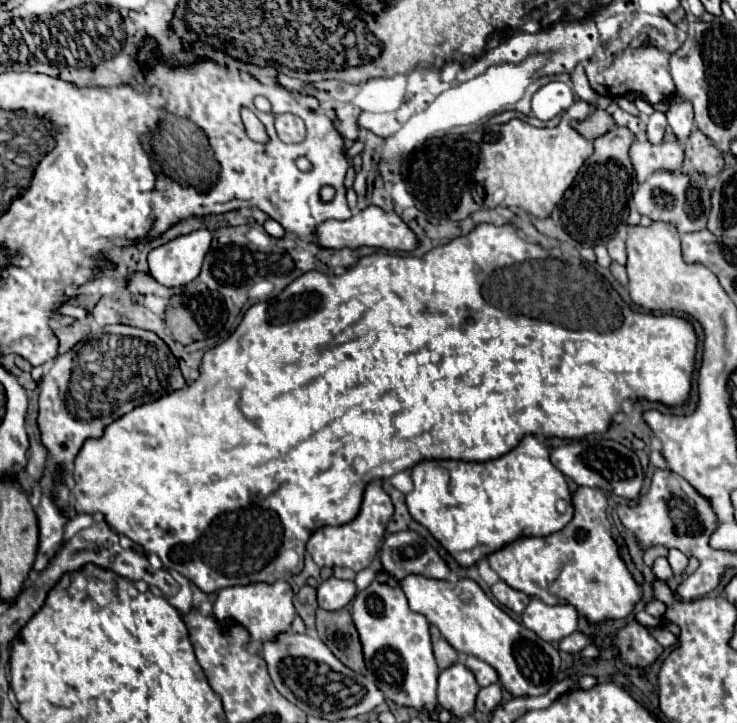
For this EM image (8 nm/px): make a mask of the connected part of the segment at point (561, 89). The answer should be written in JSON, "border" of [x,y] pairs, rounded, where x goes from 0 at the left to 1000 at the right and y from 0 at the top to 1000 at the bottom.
{"border":[[[749,112],[749,115],[733,120],[733,126],[725,129],[725,134],[722,134],[722,156],[733,167],[744,167],[744,165],[754,162],[757,156],[768,154],[776,142],[779,142],[776,123],[768,115]]]}

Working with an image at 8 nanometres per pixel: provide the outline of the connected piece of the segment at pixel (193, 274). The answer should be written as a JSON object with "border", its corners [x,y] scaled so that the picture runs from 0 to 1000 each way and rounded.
{"border":[[[269,317],[255,325],[244,325],[214,344],[206,344],[201,350],[204,380],[225,397],[258,391],[271,380],[271,369],[285,336],[288,320]]]}

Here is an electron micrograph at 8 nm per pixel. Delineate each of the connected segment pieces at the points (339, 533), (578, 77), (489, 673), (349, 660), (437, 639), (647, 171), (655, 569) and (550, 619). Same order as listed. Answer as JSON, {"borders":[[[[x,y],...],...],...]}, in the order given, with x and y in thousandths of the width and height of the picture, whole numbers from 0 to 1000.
{"borders":[[[[505,665],[505,668],[499,668],[497,679],[494,679],[488,710],[475,723],[456,726],[456,729],[445,726],[445,729],[429,732],[423,737],[415,759],[431,784],[475,784],[478,790],[486,793],[486,790],[502,784],[502,779],[507,776],[532,710],[535,710],[532,693],[529,693],[526,682],[518,676],[518,668]]],[[[787,95],[787,98],[776,98],[776,120],[779,120],[779,129],[787,134],[787,137],[792,137],[792,140],[798,140],[798,142],[809,142],[814,151],[822,151],[825,145],[828,145],[828,137],[825,134],[817,134],[817,131],[811,131],[809,126],[803,126],[803,120],[798,118],[798,109],[795,109],[795,104],[792,104],[792,95]]],[[[635,906],[635,909],[630,911],[630,920],[632,920],[635,925],[640,925],[640,928],[643,928],[646,942],[649,942],[649,947],[651,947],[651,950],[662,950],[662,947],[668,947],[668,945],[673,945],[673,942],[676,942],[676,931],[673,931],[673,925],[670,925],[668,920],[662,920],[662,917],[651,914],[649,909]]],[[[431,842],[429,845],[429,870],[434,884],[442,889],[442,895],[478,928],[497,934],[497,920],[494,920],[494,906],[491,906],[491,892],[486,873],[478,862],[475,842],[459,842],[459,845],[442,845]]],[[[586,864],[583,867],[583,878],[586,878],[586,895],[589,895],[589,909],[597,925],[611,923],[619,911],[621,911],[621,900],[600,881],[600,876]]],[[[874,192],[874,195],[858,198],[855,217],[858,217],[858,228],[863,234],[866,250],[874,253],[877,245],[893,234],[920,237],[928,223],[928,206],[915,192],[901,192],[898,198],[890,198],[890,201],[879,198],[879,192]]],[[[893,770],[885,781],[885,793],[893,798],[893,801],[909,801],[912,798],[912,787],[909,787],[909,779],[904,770]]],[[[722,826],[708,848],[708,862],[738,887],[760,887],[782,873],[784,845],[776,837],[741,837]]]]}

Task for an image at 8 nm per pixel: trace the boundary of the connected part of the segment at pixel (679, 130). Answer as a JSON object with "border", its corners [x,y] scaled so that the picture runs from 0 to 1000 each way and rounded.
{"border":[[[925,134],[925,140],[912,140],[909,151],[904,154],[906,173],[912,176],[915,187],[925,195],[931,192],[942,178],[942,159],[939,159],[939,142]]]}

